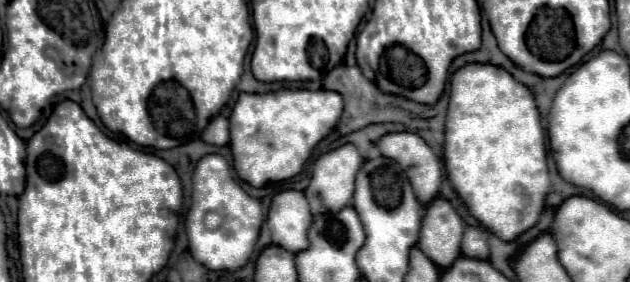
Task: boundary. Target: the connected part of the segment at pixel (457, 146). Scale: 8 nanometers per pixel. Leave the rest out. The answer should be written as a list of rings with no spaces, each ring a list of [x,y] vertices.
[[[493,64],[459,68],[451,78],[443,152],[455,192],[489,232],[511,242],[535,226],[545,206],[549,172],[539,110],[527,86]]]

